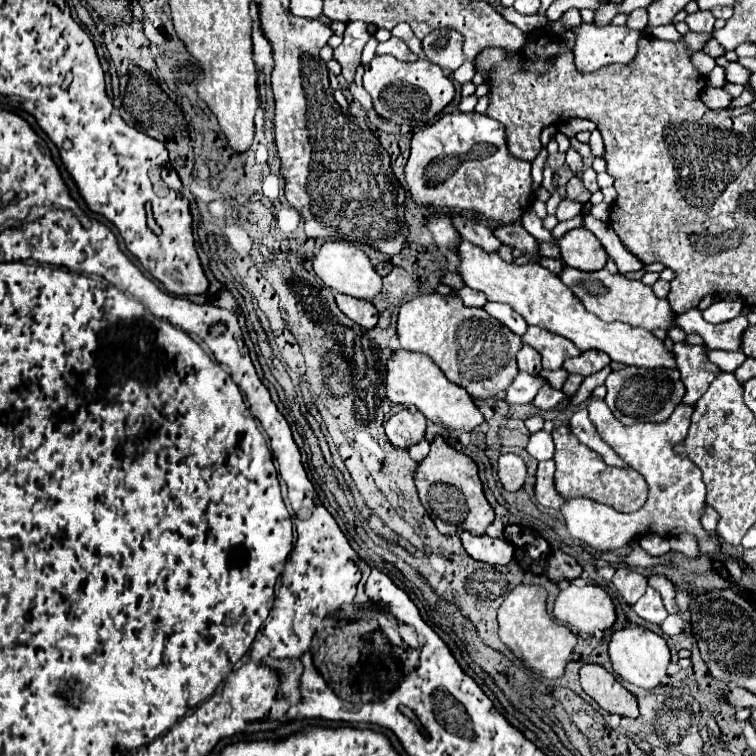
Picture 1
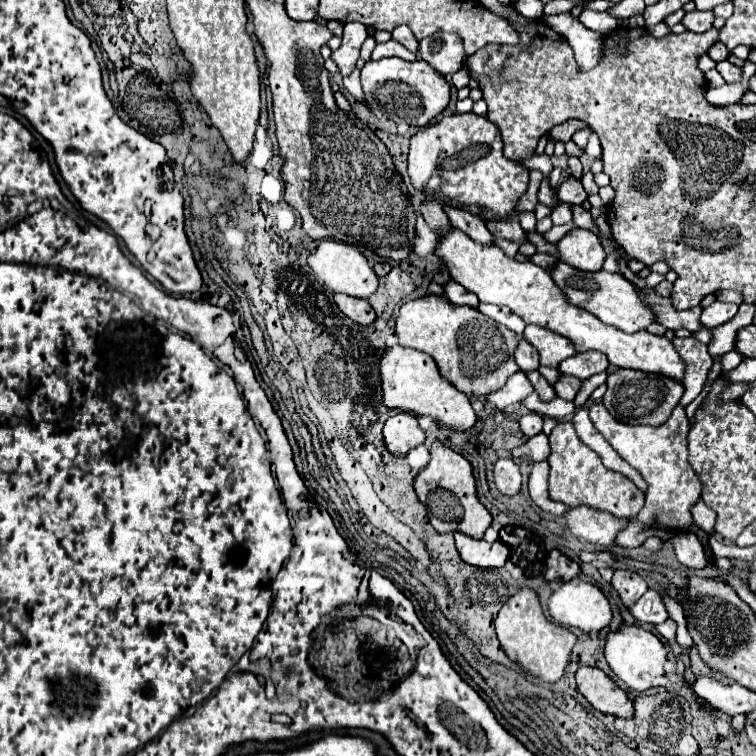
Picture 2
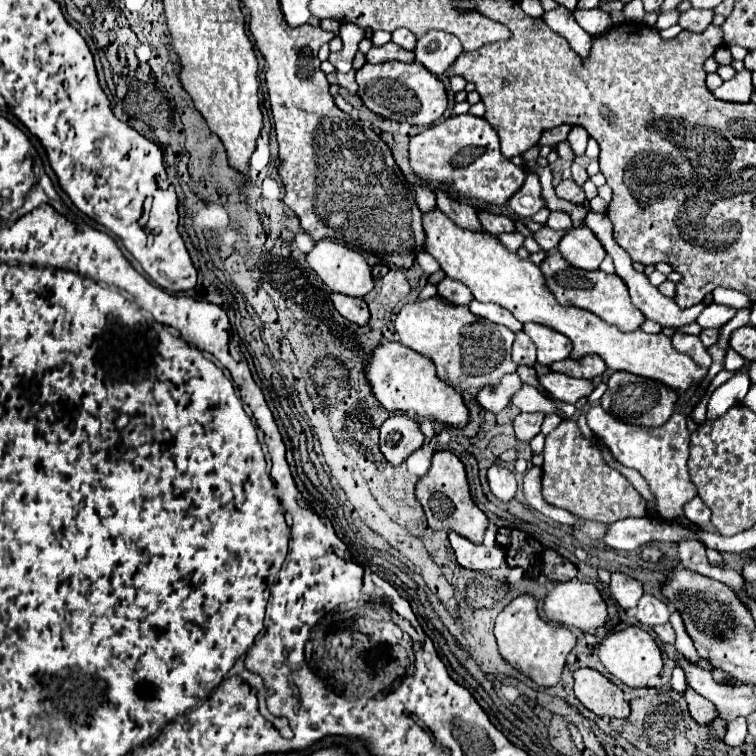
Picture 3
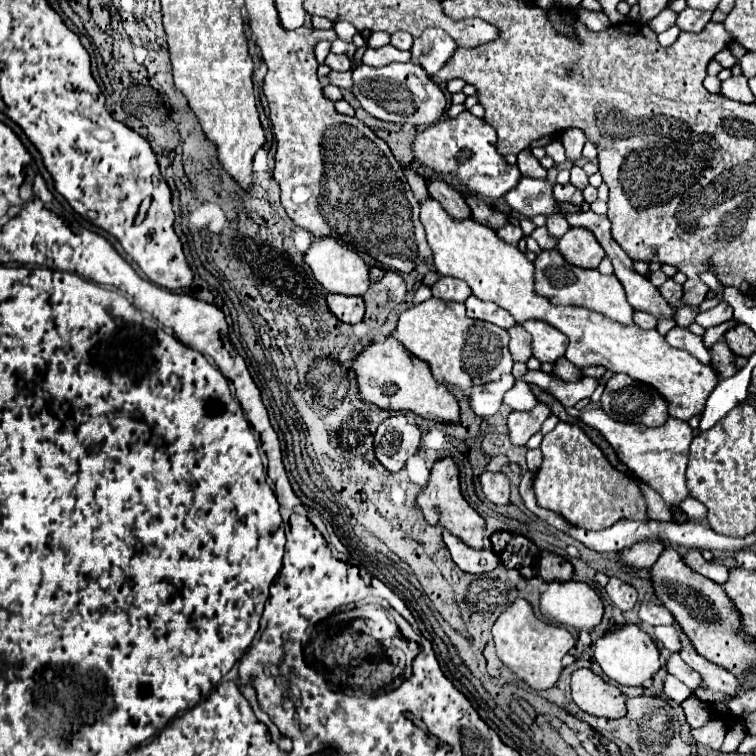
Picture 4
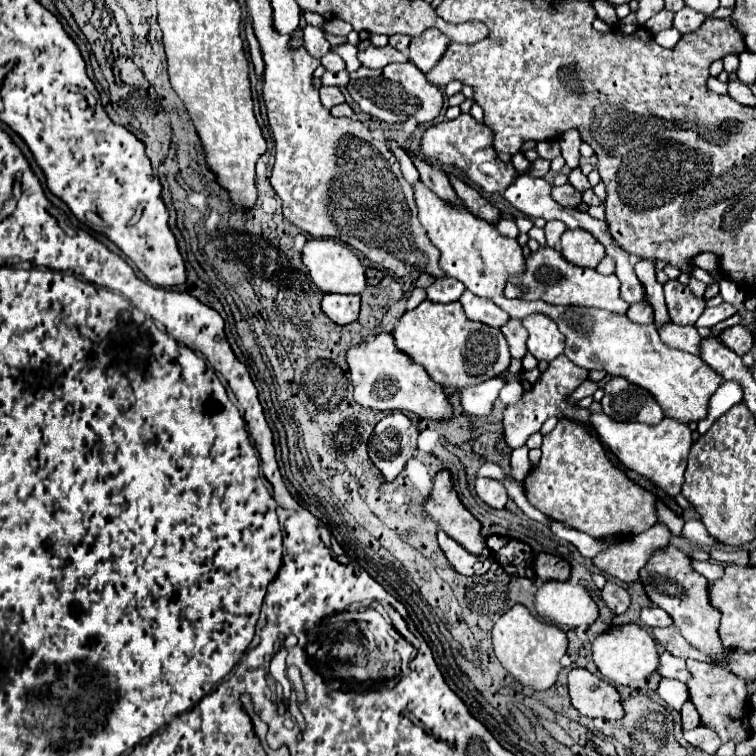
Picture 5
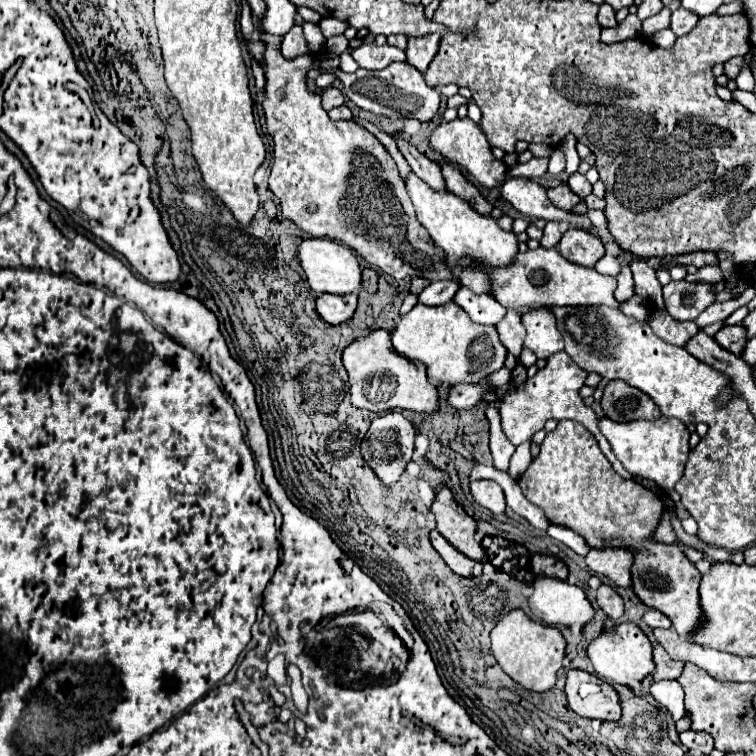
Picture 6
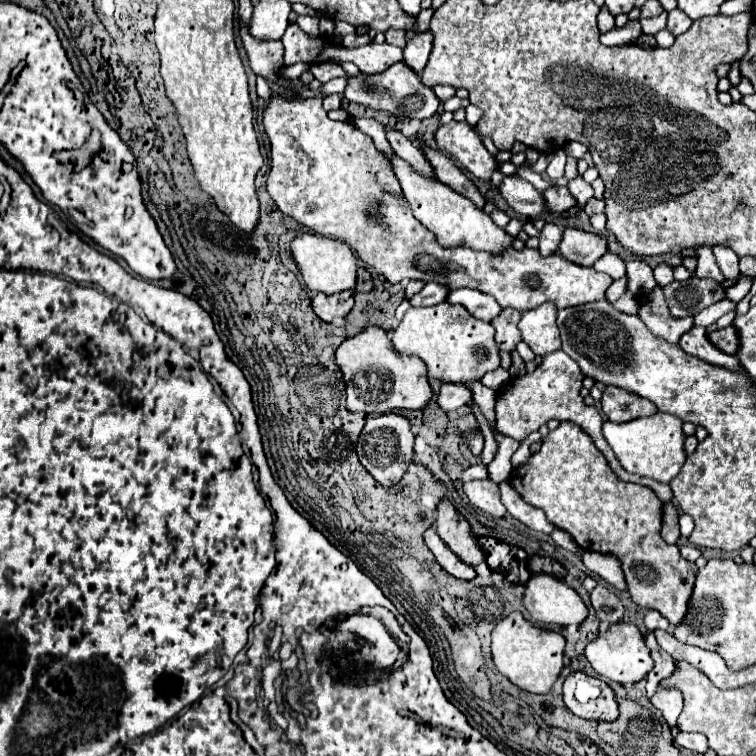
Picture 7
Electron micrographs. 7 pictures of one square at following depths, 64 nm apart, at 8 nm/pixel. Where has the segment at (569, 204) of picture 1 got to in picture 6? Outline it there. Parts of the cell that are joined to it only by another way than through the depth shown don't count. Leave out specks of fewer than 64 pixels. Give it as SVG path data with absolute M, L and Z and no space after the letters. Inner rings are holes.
M546 222L544 226L544 236L540 240L540 246L542 248L556 248L558 242L562 238L562 232L560 232L560 224L558 222Z

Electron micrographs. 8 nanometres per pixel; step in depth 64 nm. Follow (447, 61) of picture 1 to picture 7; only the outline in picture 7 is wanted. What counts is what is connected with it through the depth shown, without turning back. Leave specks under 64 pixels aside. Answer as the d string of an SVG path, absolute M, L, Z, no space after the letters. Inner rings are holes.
M430 32L416 34L404 46L404 64L410 66L416 74L420 74L428 62L430 52L432 52L432 34Z

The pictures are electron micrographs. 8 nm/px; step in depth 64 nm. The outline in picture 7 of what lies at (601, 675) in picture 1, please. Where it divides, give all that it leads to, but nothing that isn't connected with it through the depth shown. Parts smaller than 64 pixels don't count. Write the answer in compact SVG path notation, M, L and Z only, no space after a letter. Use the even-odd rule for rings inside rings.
M572 672L564 680L564 704L574 716L584 720L614 722L618 718L612 688L604 680L586 676L584 672Z

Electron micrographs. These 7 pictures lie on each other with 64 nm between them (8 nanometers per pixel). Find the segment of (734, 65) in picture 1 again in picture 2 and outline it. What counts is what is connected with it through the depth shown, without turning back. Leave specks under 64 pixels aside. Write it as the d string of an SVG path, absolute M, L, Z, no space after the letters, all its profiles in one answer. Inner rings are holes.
M728 60L718 62L718 64L716 64L716 70L722 74L722 78L724 78L726 82L736 82L736 80L740 80L740 76L742 76L742 70L740 70L738 66L730 64Z

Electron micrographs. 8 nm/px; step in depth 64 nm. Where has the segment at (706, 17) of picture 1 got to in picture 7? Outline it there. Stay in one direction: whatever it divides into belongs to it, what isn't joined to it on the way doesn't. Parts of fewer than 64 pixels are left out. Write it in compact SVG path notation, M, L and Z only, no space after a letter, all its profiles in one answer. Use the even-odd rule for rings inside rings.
M678 8L672 10L672 12L668 12L668 24L666 24L666 28L668 28L674 36L680 36L682 32L686 32L686 30L690 28L690 24L692 24L692 20L690 20L684 12L680 12Z

